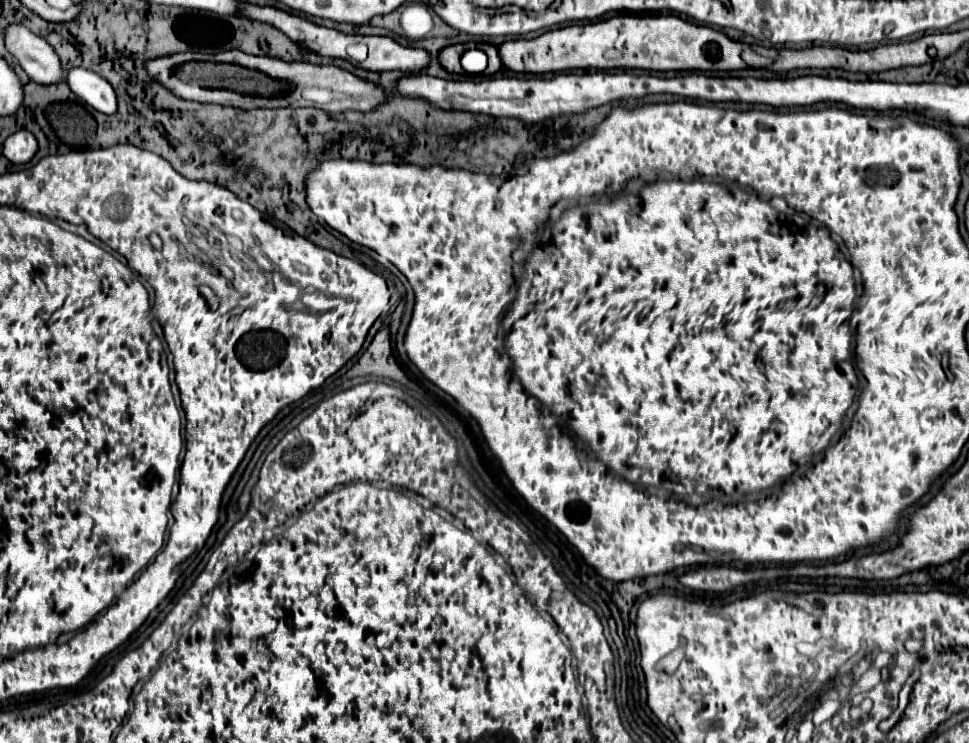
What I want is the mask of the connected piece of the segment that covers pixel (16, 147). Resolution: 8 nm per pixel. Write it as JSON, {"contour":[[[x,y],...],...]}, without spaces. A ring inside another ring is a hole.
{"contour":[[[17,131],[3,143],[3,155],[15,165],[31,161],[35,151],[37,151],[37,141],[29,131]]]}

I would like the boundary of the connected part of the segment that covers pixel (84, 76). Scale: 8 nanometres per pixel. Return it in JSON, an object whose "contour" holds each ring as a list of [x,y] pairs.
{"contour":[[[75,67],[75,69],[69,69],[67,73],[67,85],[81,101],[95,107],[97,111],[105,115],[113,115],[117,111],[117,95],[111,83],[101,75],[89,69]]]}

